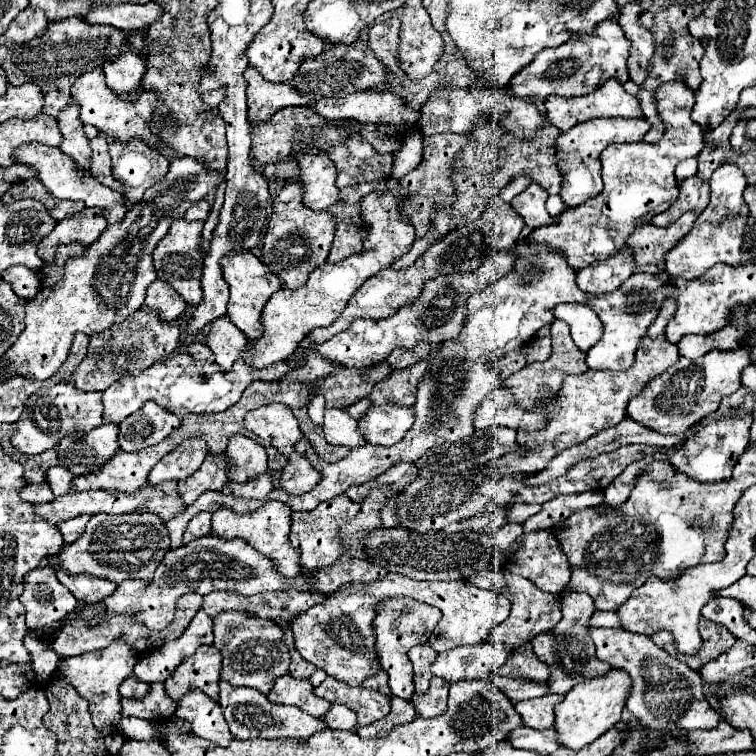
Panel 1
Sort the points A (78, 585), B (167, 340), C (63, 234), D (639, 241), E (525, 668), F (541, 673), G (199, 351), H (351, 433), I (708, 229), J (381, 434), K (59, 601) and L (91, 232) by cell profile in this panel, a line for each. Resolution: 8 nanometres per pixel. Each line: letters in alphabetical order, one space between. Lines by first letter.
A
B
C L
D
E F
G
H
I
J
K

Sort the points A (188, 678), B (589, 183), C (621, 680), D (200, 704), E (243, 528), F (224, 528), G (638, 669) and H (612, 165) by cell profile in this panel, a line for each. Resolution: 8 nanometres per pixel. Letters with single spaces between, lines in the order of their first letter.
A
B
C
D
E F
G
H

